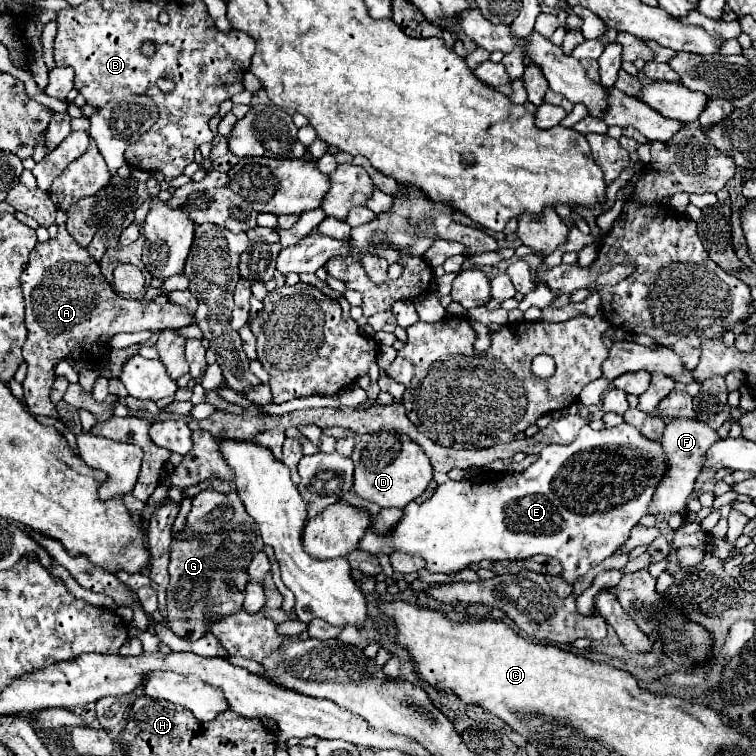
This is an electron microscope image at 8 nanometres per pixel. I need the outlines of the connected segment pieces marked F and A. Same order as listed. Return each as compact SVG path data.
M675 420L671 424L667 424L665 432L663 432L663 454L667 460L667 468L663 478L659 480L659 486L653 494L651 500L651 510L647 510L647 514L669 514L669 512L679 512L681 516L685 516L685 504L695 488L695 478L701 472L701 462L707 454L707 450L719 440L717 432L711 430L707 424L699 422L699 420Z
M59 226L59 234L55 240L47 240L43 244L37 244L35 250L29 256L29 264L25 266L21 274L21 290L25 298L25 326L27 326L27 340L23 346L23 358L29 366L27 378L23 382L27 408L31 414L45 414L51 418L58 418L56 406L51 402L49 392L53 386L53 368L55 364L65 358L73 348L85 348L87 356L91 360L97 360L109 338L117 332L141 332L141 330L165 330L165 328L181 328L193 324L193 316L187 314L185 308L165 304L157 306L155 302L143 304L141 300L123 300L119 298L113 288L103 278L99 264L89 258L89 252L85 248L79 248L79 244L67 234L65 226Z

